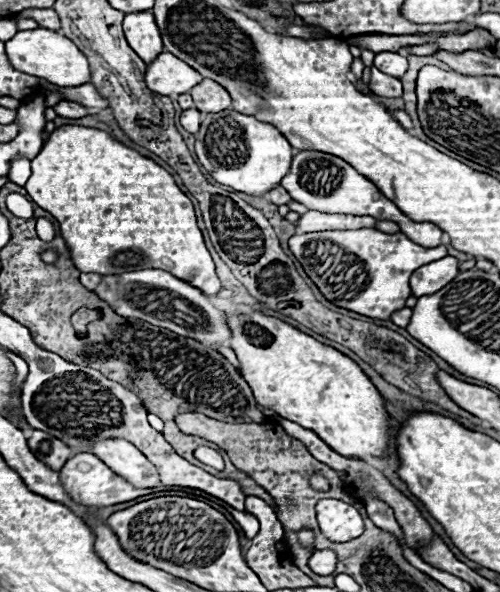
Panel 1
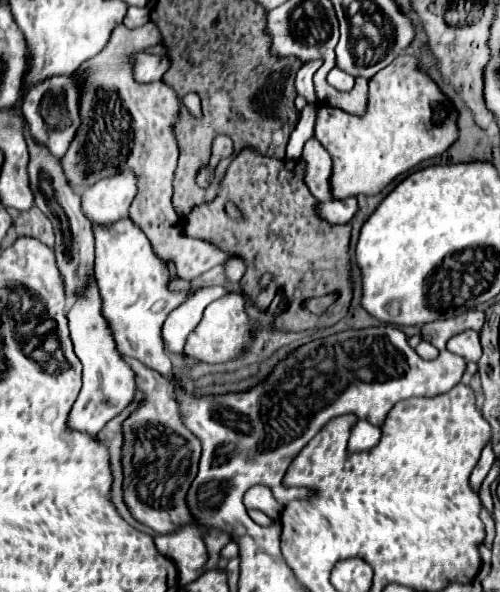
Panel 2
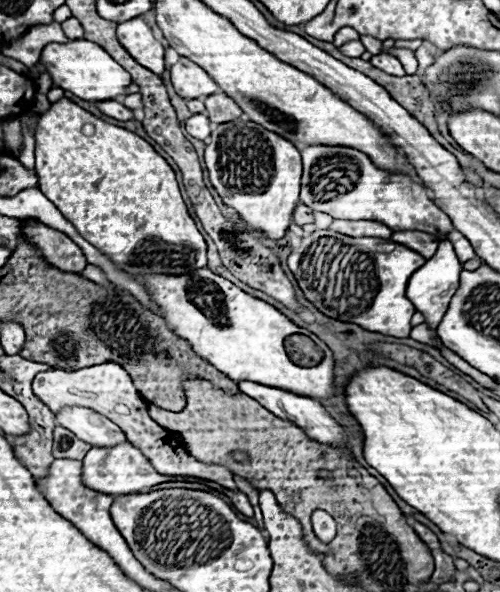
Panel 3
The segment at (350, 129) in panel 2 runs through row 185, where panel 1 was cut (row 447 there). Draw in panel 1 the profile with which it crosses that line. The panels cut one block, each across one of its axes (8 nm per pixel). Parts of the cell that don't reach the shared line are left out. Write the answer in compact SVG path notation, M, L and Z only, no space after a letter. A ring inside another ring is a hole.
M230 314L230 328L232 328L232 348L242 364L242 376L254 390L254 398L260 406L278 412L278 416L300 424L302 428L310 428L316 432L334 452L346 458L364 460L364 456L384 458L388 456L388 410L382 394L370 382L370 378L360 370L360 366L338 352L332 346L326 346L312 336L292 328L290 324L264 316L264 314Z

